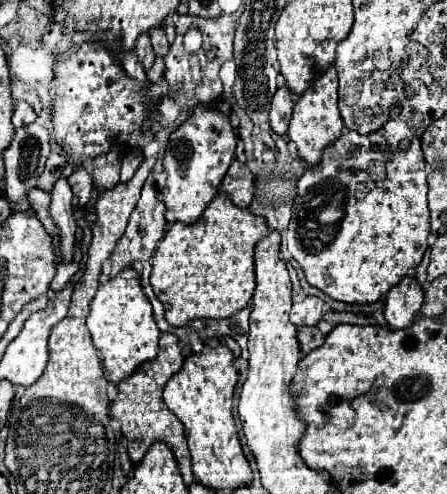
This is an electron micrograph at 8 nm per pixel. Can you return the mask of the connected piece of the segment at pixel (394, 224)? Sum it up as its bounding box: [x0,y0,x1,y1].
[287,127,431,303]

